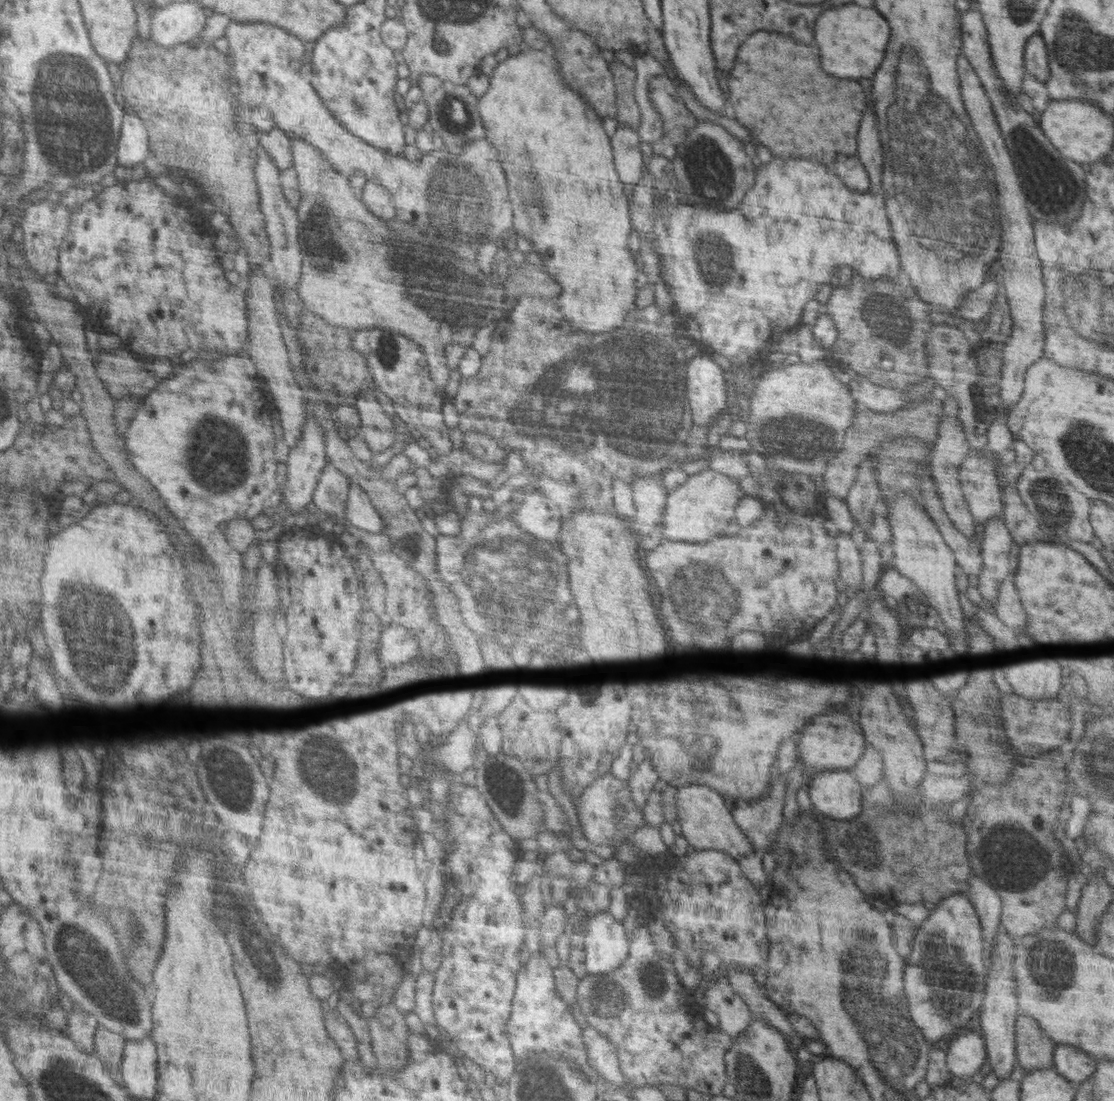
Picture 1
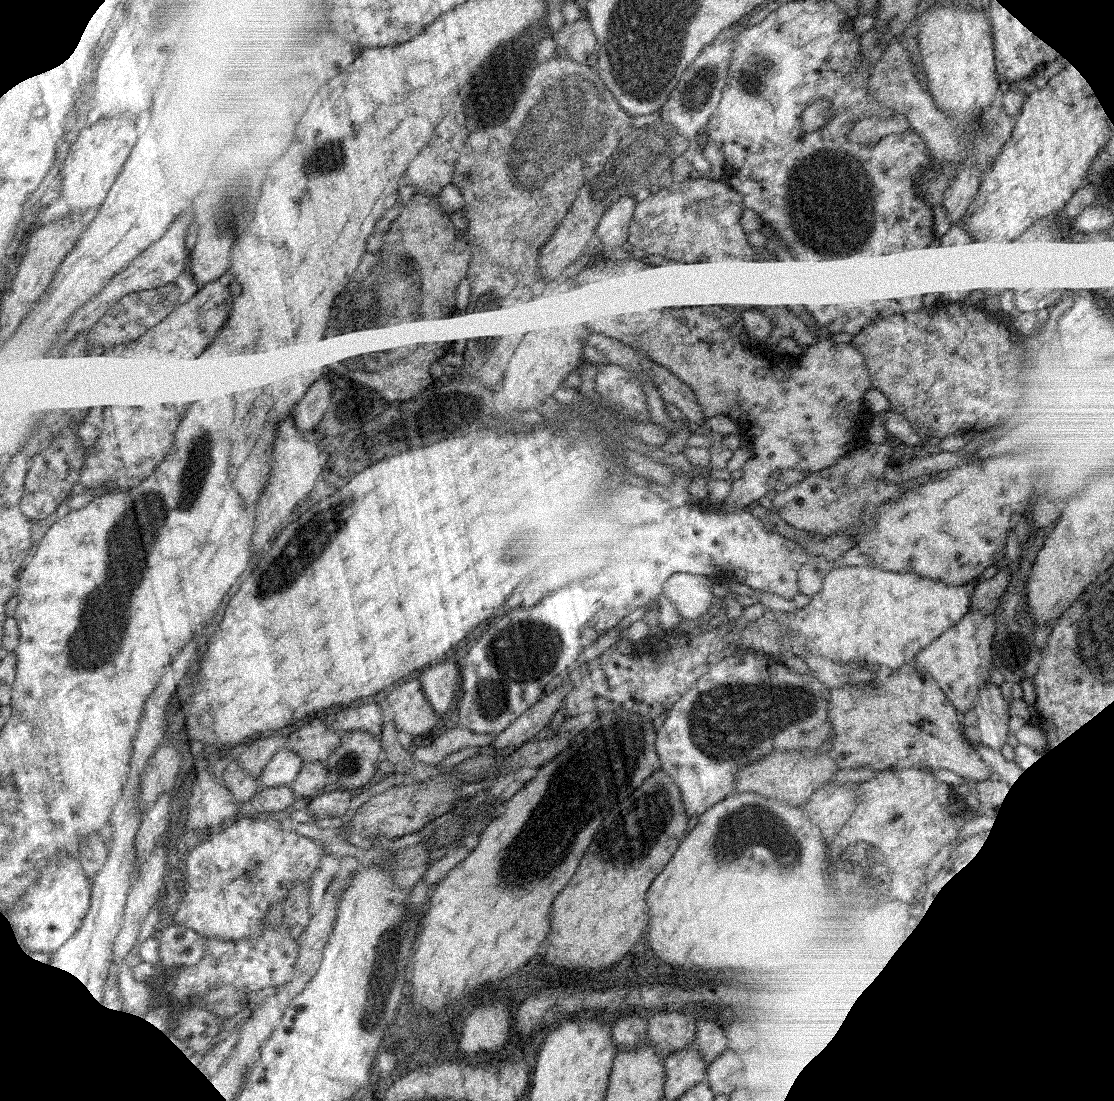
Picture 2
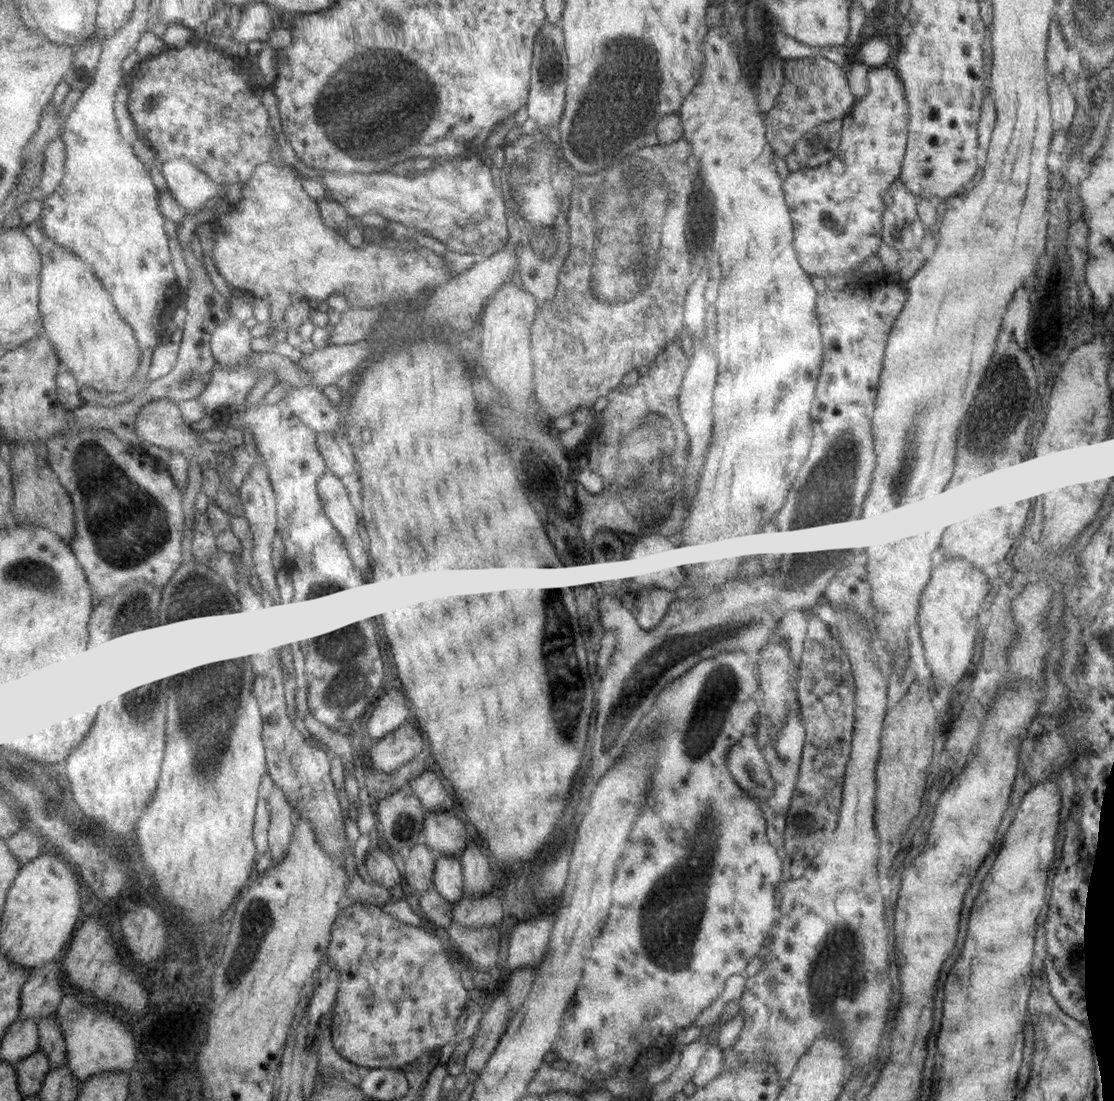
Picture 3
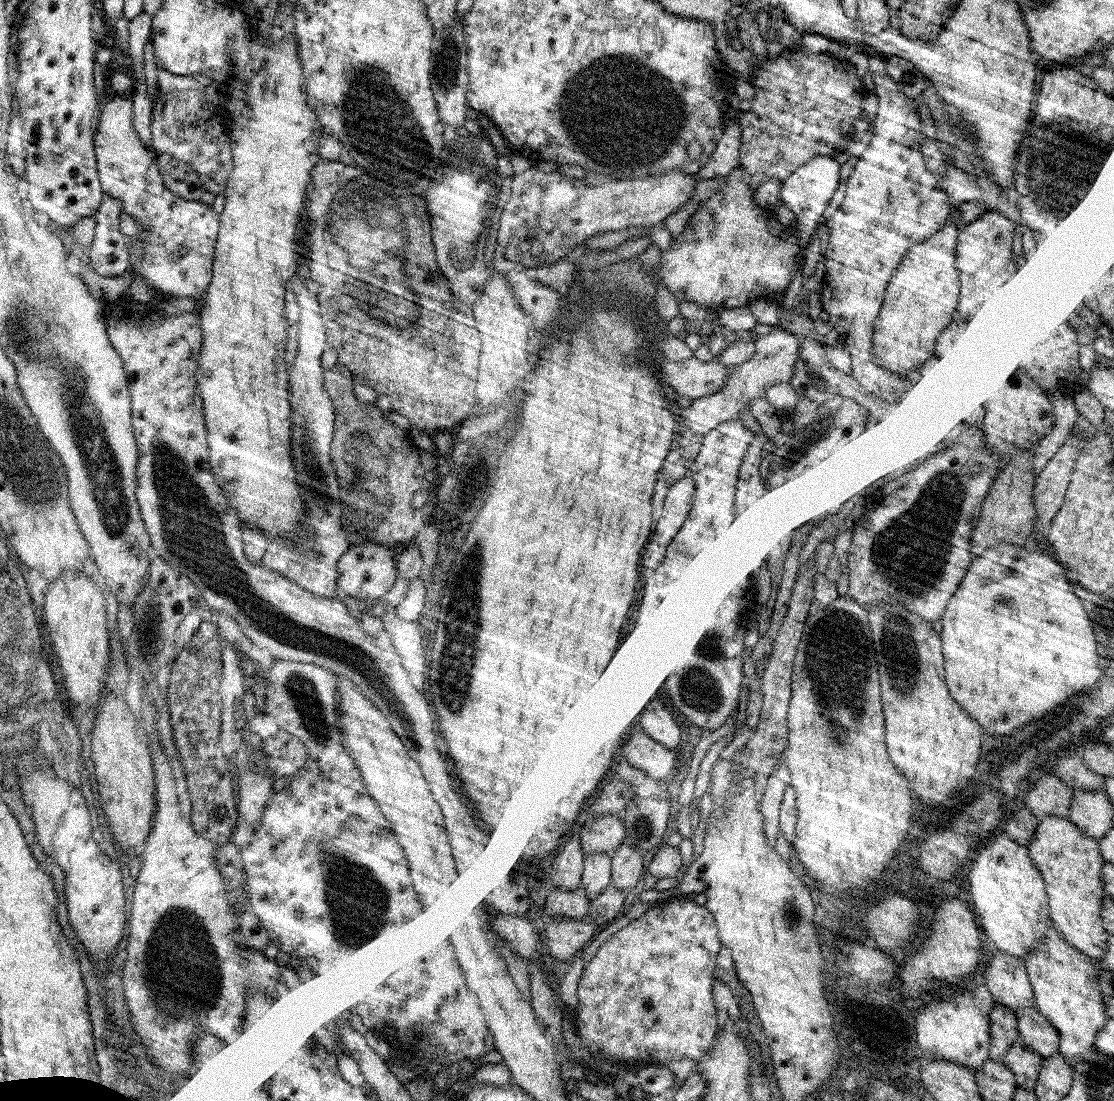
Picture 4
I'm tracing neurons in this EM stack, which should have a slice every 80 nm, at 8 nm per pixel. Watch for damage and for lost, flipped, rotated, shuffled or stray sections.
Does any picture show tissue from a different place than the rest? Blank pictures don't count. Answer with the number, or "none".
1

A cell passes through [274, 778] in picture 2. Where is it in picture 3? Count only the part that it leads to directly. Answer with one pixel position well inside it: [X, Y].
[448, 883]

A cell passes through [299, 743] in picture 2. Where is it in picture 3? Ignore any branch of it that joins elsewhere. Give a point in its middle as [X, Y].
[444, 832]

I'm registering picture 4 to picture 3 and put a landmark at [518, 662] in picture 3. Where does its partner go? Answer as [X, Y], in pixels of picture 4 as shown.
[498, 652]

